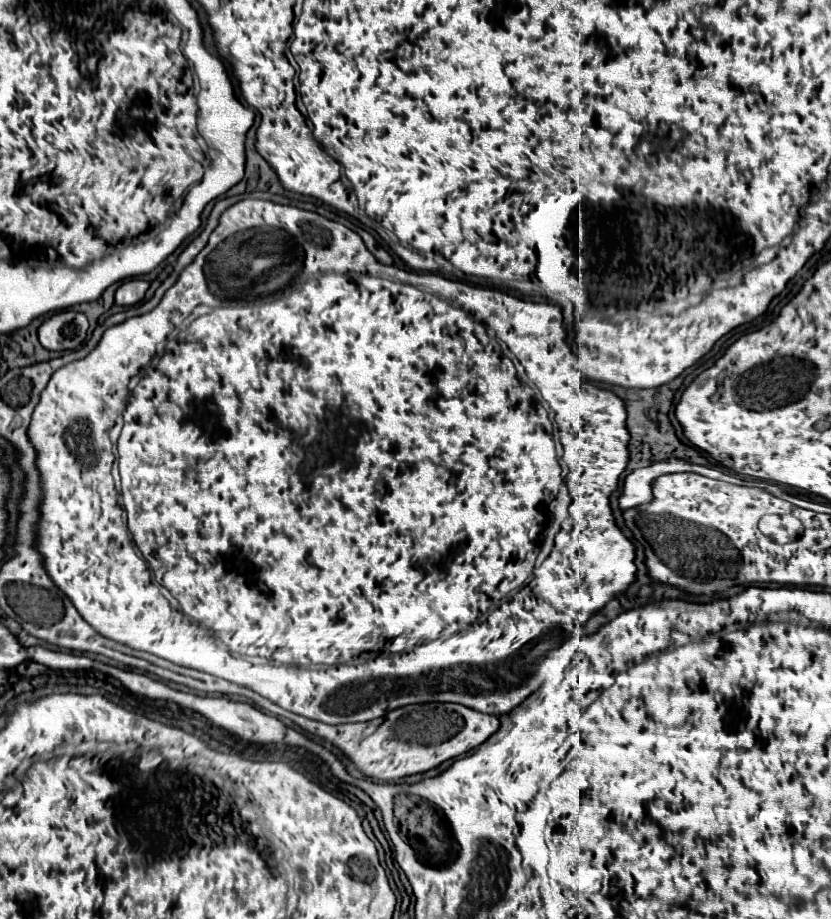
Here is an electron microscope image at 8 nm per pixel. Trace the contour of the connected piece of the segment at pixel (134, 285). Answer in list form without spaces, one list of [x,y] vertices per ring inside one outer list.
[[[128,280],[116,290],[116,298],[114,300],[116,300],[118,306],[134,306],[144,298],[148,286],[150,284],[146,280]]]

